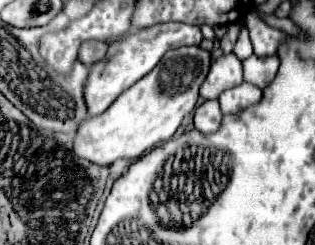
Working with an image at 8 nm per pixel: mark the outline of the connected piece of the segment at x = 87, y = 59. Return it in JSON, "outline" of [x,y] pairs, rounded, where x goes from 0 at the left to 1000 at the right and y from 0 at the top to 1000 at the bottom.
{"outline":[[[270,167],[251,200],[251,249],[295,265],[302,249],[327,241],[340,216],[340,176],[333,167]]]}

